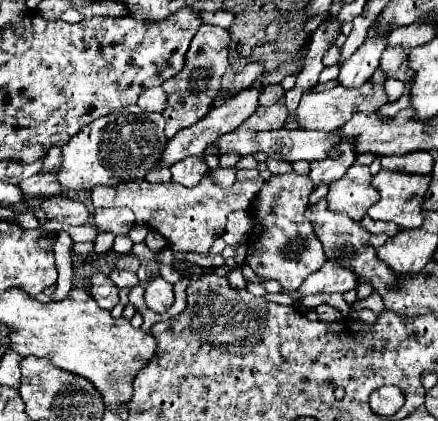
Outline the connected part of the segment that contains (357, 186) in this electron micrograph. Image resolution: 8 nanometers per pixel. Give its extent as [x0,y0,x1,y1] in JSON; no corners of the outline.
[329,165,379,221]

